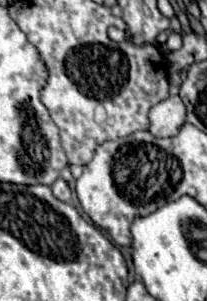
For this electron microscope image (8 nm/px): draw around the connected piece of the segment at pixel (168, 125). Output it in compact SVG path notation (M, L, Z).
M169 96L167 100L155 104L149 110L149 132L157 138L169 138L179 132L185 122L185 108L179 96Z

